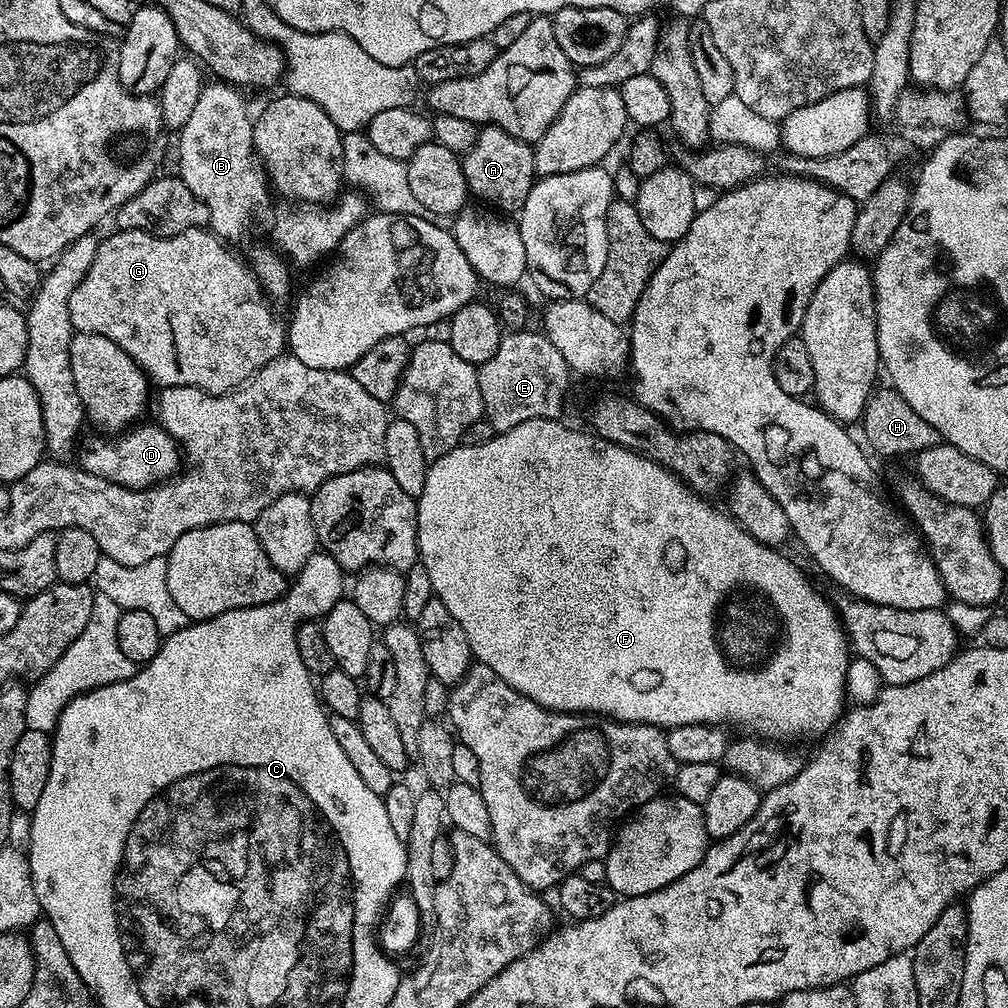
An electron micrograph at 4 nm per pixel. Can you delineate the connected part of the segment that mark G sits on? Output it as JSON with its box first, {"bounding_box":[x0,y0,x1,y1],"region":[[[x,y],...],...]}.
{"bounding_box":[71,228,286,394],"region":[[[191,228],[182,234],[173,236],[151,236],[148,232],[139,232],[138,230],[113,231],[113,236],[103,237],[98,246],[98,252],[94,256],[94,262],[91,263],[90,270],[82,282],[75,288],[71,296],[71,320],[73,327],[79,332],[98,333],[103,337],[110,338],[134,362],[141,370],[149,373],[153,381],[157,380],[160,388],[177,388],[178,386],[191,386],[191,388],[200,388],[203,392],[219,394],[222,392],[231,392],[233,388],[238,388],[246,384],[248,380],[259,370],[264,368],[269,362],[281,355],[286,348],[286,324],[282,319],[272,313],[272,308],[267,304],[266,293],[260,287],[259,280],[252,274],[252,269],[247,263],[244,264],[231,252],[229,245],[221,240],[219,236],[204,228]]]}

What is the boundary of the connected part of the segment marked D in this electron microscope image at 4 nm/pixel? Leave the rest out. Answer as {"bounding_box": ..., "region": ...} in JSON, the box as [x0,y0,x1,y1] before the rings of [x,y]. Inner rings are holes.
{"bounding_box":[78,423,182,488],"region":[[[157,423],[143,424],[123,434],[92,434],[96,436],[88,437],[85,435],[78,444],[79,467],[83,471],[114,482],[123,488],[150,488],[153,484],[172,479],[182,468],[179,444]]]}

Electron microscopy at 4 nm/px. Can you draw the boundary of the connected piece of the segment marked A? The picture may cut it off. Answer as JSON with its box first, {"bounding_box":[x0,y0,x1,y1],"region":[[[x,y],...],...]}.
{"bounding_box":[462,126,538,214],"region":[[[484,126],[469,152],[463,153],[462,163],[468,191],[477,201],[491,206],[504,214],[519,213],[526,202],[532,185],[538,177],[534,166],[534,148],[527,140],[519,140],[506,130]]]}

